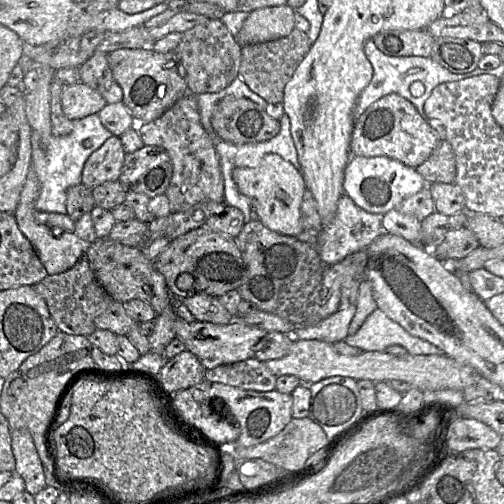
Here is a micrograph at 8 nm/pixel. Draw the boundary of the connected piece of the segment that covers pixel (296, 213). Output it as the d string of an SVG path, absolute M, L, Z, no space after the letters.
M270 153L257 167L236 167L232 178L238 190L246 196L257 219L268 229L282 235L296 237L303 229L301 204L307 190L303 175L280 155Z

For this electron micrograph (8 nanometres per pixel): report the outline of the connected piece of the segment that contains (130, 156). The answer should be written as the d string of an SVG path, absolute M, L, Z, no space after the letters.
M144 145L139 150L125 154L119 181L128 190L145 194L153 198L167 191L173 175L173 164L170 156L162 147Z

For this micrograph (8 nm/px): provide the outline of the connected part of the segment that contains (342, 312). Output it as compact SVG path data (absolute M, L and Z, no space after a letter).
M356 306L340 308L331 316L309 326L297 326L292 333L294 340L320 340L331 344L345 341L349 325L356 313Z

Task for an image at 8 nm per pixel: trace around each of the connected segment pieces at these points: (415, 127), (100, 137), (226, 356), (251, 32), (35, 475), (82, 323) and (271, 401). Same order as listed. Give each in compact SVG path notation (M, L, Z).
M392 93L371 104L356 119L351 138L351 153L352 156L387 156L417 168L432 155L441 140L438 132L409 100Z
M92 114L85 118L72 121L74 123L74 127L70 134L66 136L53 135L45 147L43 147L42 143L40 142L39 134L37 132L32 132L32 169L35 171L40 184L40 193L35 202L35 209L38 211L67 214L67 190L72 186L81 184L82 170L85 162L94 151L99 149L103 143L113 135L103 126L98 114Z
M178 316L175 320L175 334L185 345L186 350L193 353L205 369L212 369L219 365L231 364L254 357L255 345L268 332L248 325L241 321L233 321L228 324L213 324L194 321L188 323Z
M289 5L254 10L249 13L235 39L243 47L287 37L296 28L294 12Z
M27 429L11 430L12 451L16 460L15 473L25 481L25 490L35 496L47 484L42 461Z
M83 256L72 268L65 272L47 275L43 280L33 285L34 290L43 297L59 331L71 335L88 337L95 330L95 319L112 303L93 273L89 261Z
M215 382L210 385L210 398L212 405L221 405L228 418L228 414L231 414L240 424L240 434L235 446L250 447L260 444L277 435L293 418L292 395L277 390L245 390Z

